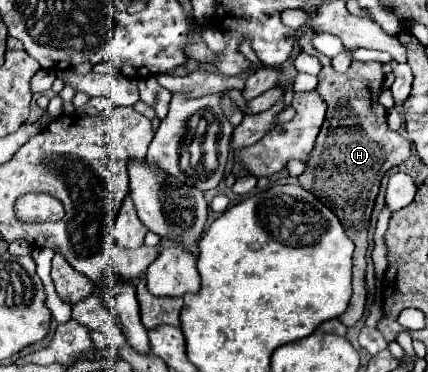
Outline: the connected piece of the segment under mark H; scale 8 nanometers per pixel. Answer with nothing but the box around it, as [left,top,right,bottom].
[299,30,411,328]

